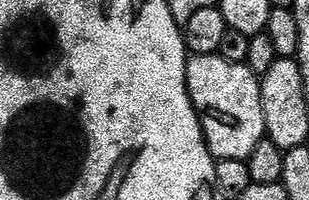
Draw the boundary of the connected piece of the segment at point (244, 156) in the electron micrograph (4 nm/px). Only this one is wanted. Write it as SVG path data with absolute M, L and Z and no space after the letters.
M215 53L202 57L190 56L187 60L187 87L213 158L217 161L248 161L251 151L266 140L258 74L248 64L227 63L227 59Z

